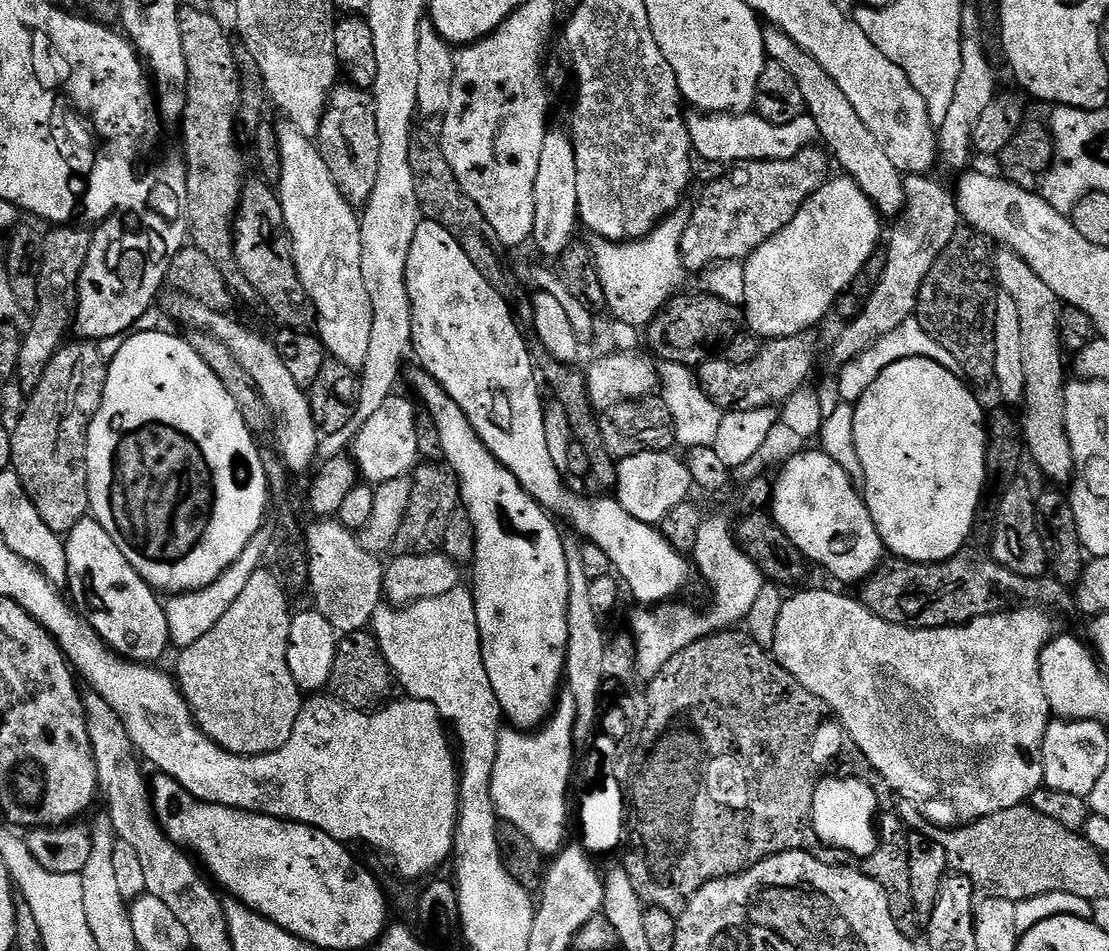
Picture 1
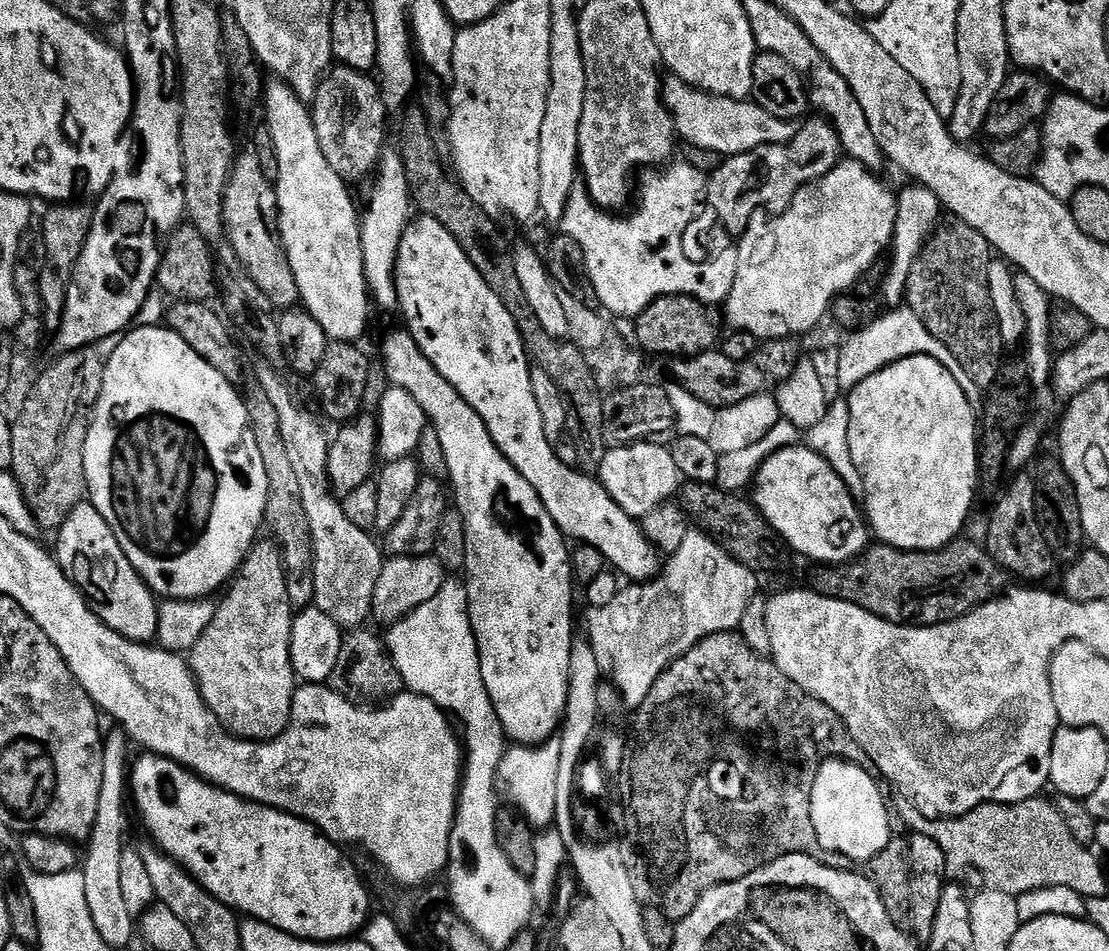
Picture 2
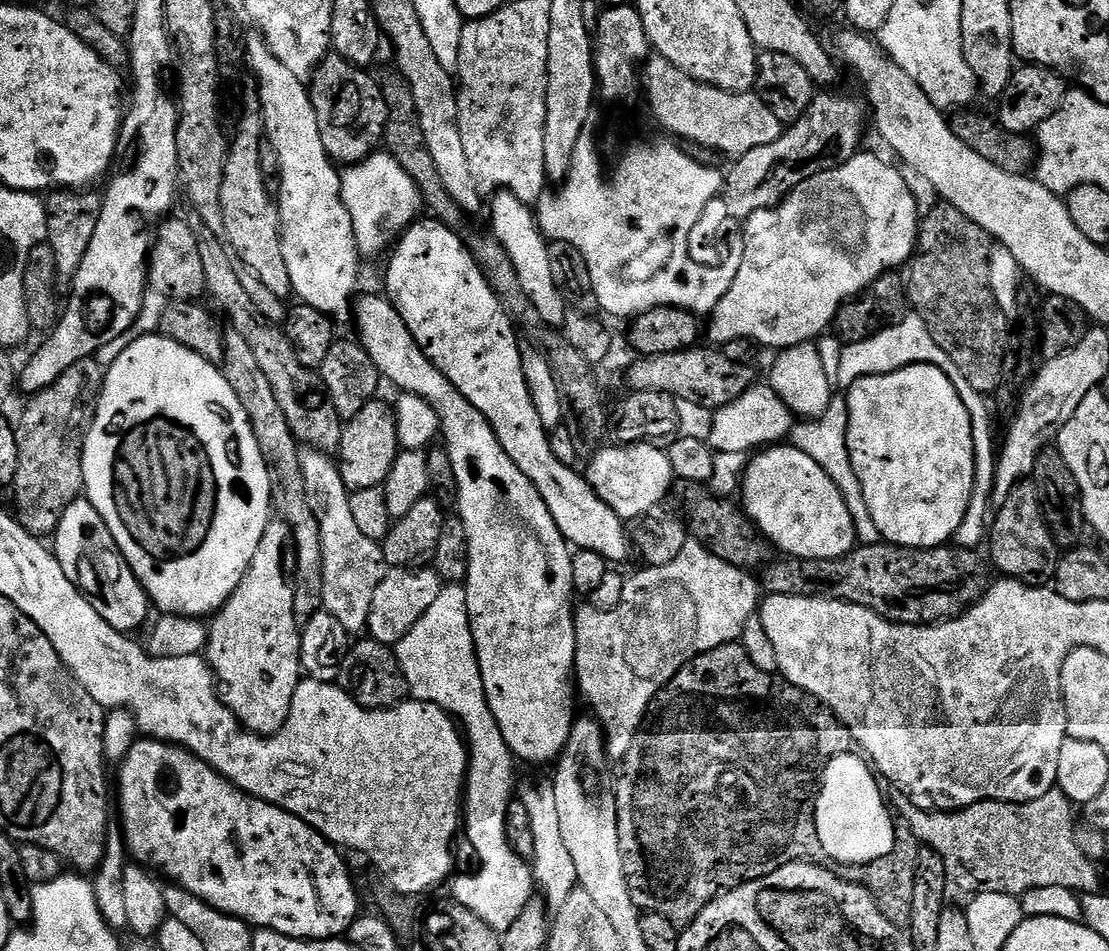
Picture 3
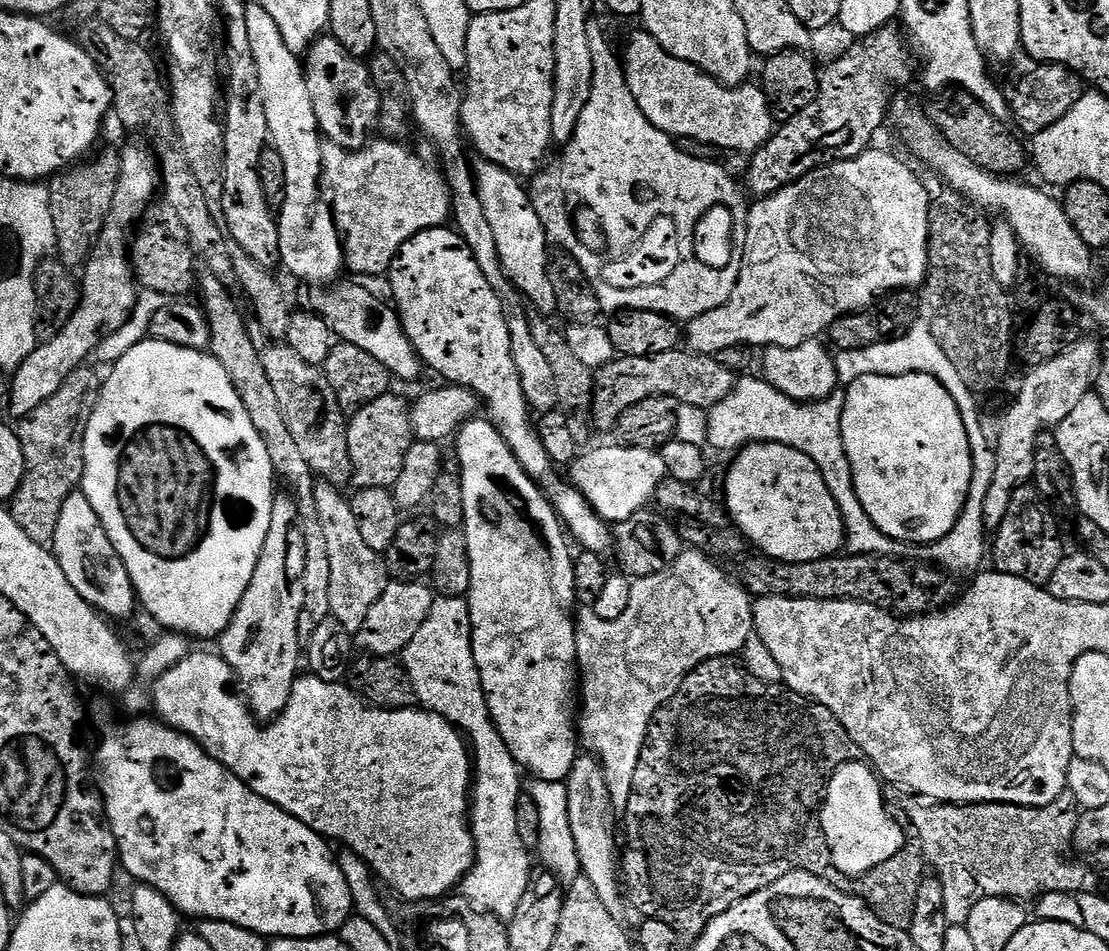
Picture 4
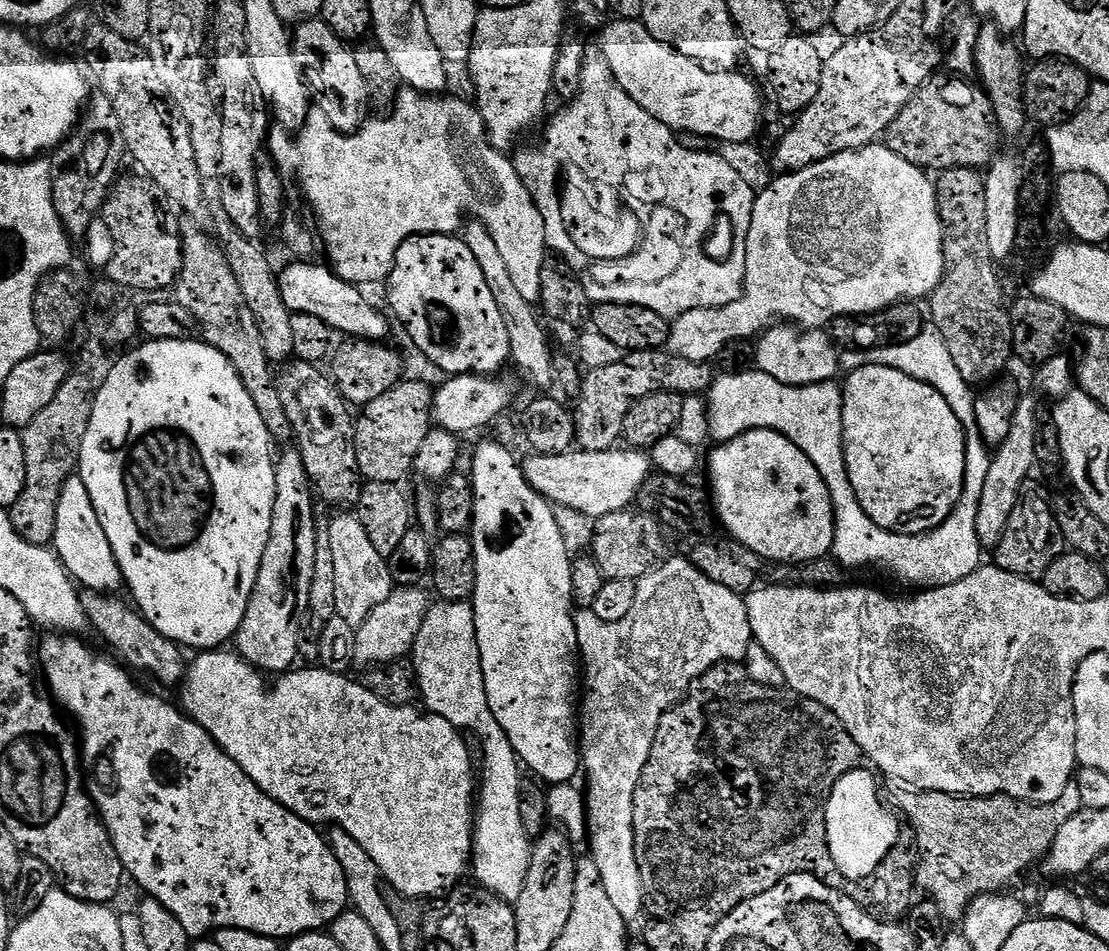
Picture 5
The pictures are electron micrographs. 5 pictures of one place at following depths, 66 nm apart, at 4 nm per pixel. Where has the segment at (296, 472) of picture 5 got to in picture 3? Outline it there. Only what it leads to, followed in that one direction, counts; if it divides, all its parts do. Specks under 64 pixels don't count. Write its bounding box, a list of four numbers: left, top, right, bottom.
[206,518,302,736]

